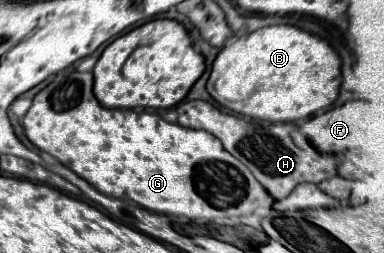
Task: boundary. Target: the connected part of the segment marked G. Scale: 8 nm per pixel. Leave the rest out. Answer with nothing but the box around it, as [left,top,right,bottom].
[24,66,274,220]

